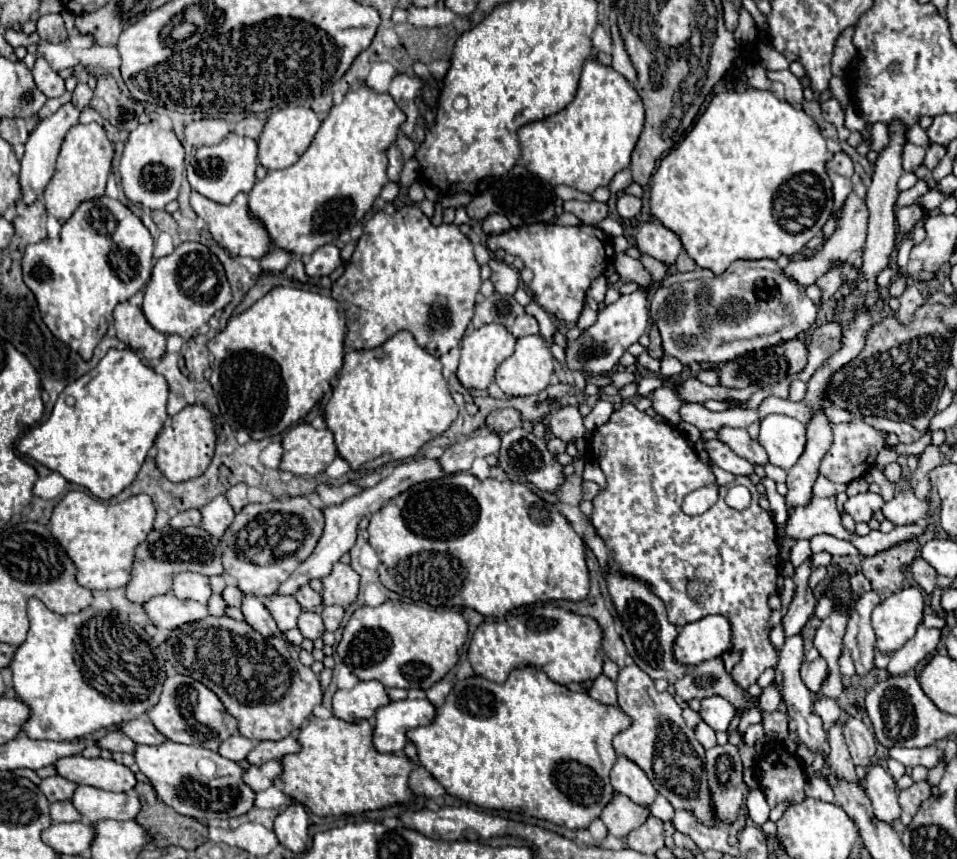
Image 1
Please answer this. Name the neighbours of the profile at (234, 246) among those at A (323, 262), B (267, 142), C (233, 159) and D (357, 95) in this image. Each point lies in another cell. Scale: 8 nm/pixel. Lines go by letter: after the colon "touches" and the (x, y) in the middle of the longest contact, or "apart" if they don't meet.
A: apart
B: apart
C: touches (215, 200)
D: touches (259, 220)

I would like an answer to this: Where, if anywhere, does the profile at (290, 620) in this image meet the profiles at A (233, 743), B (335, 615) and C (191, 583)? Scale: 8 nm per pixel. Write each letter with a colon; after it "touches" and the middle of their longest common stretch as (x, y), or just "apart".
A: apart
B: apart
C: apart

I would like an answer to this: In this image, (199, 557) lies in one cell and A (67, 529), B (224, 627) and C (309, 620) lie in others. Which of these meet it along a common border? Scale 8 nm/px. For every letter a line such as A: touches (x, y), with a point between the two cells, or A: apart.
A: touches (133, 555)
B: apart
C: apart

